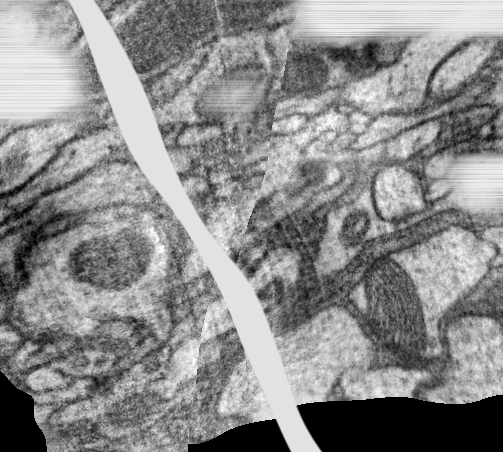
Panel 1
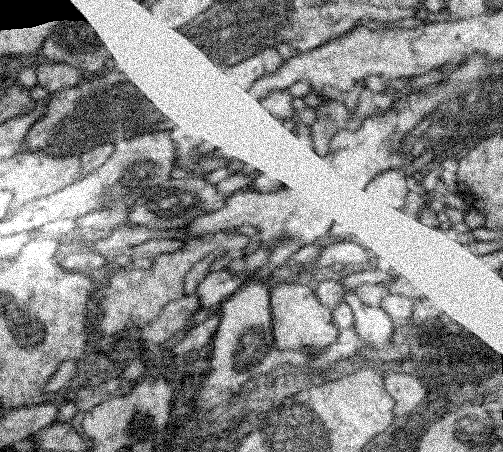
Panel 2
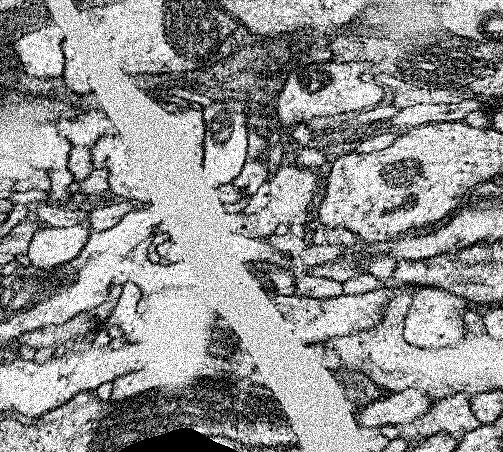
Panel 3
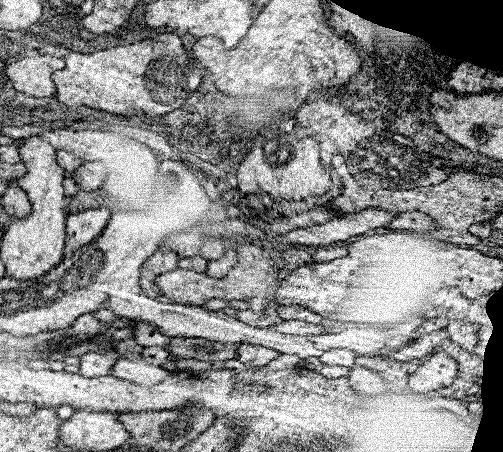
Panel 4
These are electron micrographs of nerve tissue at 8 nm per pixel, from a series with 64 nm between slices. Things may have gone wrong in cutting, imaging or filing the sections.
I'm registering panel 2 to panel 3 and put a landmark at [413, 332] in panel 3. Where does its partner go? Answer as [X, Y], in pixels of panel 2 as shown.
[2, 199]

